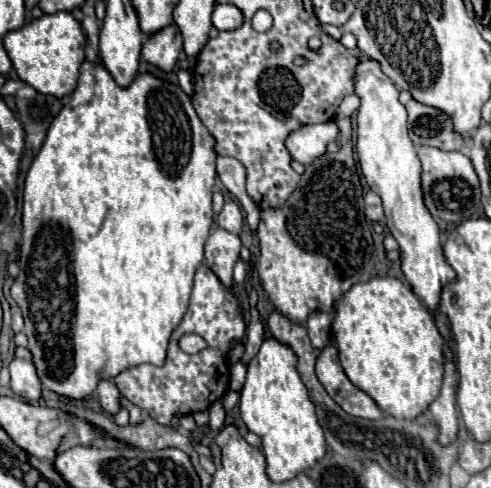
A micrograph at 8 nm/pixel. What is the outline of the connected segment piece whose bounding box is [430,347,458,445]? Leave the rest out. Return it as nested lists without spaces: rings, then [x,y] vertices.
[[[446,347],[446,379],[440,391],[440,397],[430,405],[430,411],[434,415],[434,419],[438,421],[440,427],[440,443],[448,445],[456,439],[458,433],[458,409],[456,409],[456,371],[454,371],[454,363],[452,363],[452,353]]]

